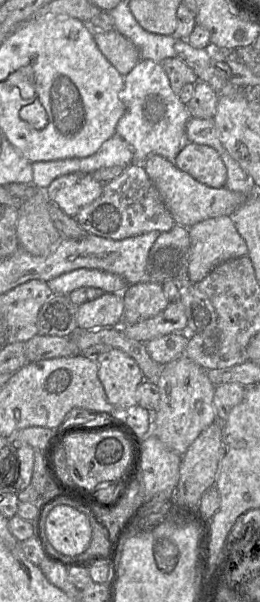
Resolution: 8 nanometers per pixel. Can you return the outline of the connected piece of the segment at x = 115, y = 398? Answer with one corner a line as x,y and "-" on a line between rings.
119,349
101,353
95,360
99,380
114,408
127,410
137,406
137,389
144,379
136,361

